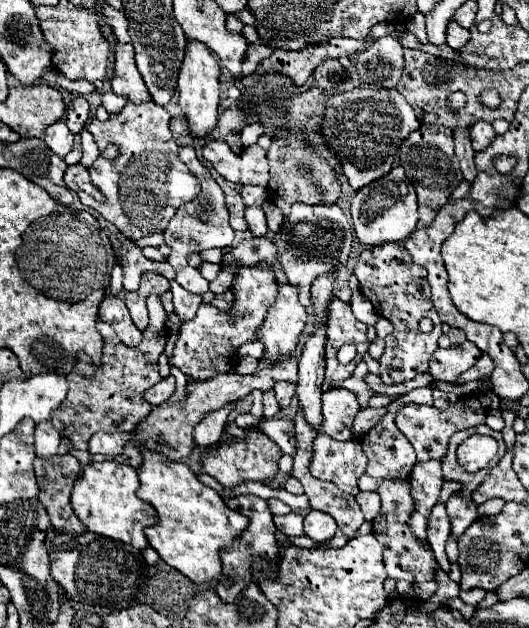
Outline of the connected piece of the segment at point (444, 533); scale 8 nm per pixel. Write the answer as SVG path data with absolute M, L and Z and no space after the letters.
M437 503L431 509L431 515L427 519L427 541L435 553L439 569L443 569L445 573L449 573L449 559L445 553L445 541L449 535L451 535L451 525L449 525L449 517L445 513L445 505Z

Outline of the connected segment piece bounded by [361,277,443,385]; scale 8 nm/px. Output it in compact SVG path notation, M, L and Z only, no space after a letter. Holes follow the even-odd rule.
M411 279L411 281L407 281L409 283L409 287L407 287L407 291L405 289L401 289L401 295L395 295L395 297L385 297L385 293L379 293L377 291L377 285L361 285L361 293L373 303L373 307L375 307L375 311L377 311L377 315L381 315L381 317L385 317L387 321L391 321L393 323L393 333L391 333L391 337L395 339L395 343L397 343L397 347L385 347L385 353L383 353L383 357L379 359L379 365L381 365L381 373L379 373L379 377L383 379L383 383L387 383L387 385L393 385L393 383L403 383L403 381L409 381L409 379L413 379L415 375L419 375L419 373L427 373L427 367L429 367L429 357L433 355L433 351L437 349L437 339L441 337L441 321L439 321L439 315L435 313L435 307L431 305L431 299L429 299L429 295L427 293L431 293L431 289L429 289L429 283L427 283L427 279ZM419 297L423 297L423 309L421 311L407 311L407 309L411 309L411 305L413 305L413 301L411 299L415 299L415 309L417 309L417 303L421 303L421 301L417 301ZM423 317L429 317L431 321L433 321L433 325L435 325L435 329L429 333L429 335L425 335L425 333L421 333L419 331L419 321L423 319Z

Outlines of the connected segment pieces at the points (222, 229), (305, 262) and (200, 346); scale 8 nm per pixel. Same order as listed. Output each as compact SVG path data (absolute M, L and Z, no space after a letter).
M181 147L179 151L179 157L181 161L187 165L187 169L199 179L201 183L201 193L189 201L189 203L183 203L175 217L171 219L171 223L167 225L167 229L163 231L165 233L165 243L171 247L171 257L167 259L171 265L175 265L175 271L179 269L185 269L187 265L187 255L189 253L199 253L199 251L205 251L205 249L213 249L213 247L219 247L219 249L225 249L233 243L233 237L235 237L235 231L229 227L229 213L227 213L227 205L225 205L225 197L223 197L223 191L221 187L215 183L215 179L211 177L209 169L197 159L195 155L195 149L193 147Z
M295 203L291 215L287 217L287 225L279 233L275 233L273 243L279 249L279 261L293 285L299 287L299 301L303 307L311 305L311 281L329 271L337 271L347 263L351 253L351 225L339 205L303 205Z
M269 263L241 267L235 277L233 295L235 295L235 301L227 313L219 311L209 303L199 305L197 317L189 323L183 323L173 355L169 359L169 365L175 365L193 381L207 381L207 379L213 379L215 375L233 371L235 351L241 345L257 339L257 329L261 327L269 307L275 303L277 279L275 279L273 267Z

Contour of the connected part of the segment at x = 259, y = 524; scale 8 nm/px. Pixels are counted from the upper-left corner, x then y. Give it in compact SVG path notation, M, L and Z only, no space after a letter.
M239 495L239 497L231 497L229 501L225 501L231 509L239 511L241 515L249 517L249 525L243 529L243 533L235 539L233 545L225 547L221 551L221 565L222 573L225 577L228 577L233 581L232 586L229 585L217 585L217 593L219 597L223 599L225 603L231 603L236 599L238 594L249 585L253 583L253 577L251 577L251 561L253 557L263 557L265 561L271 561L275 563L279 559L279 547L277 547L277 539L275 539L275 525L273 525L273 515L271 511L267 509L267 501L263 501L261 497L257 495Z

